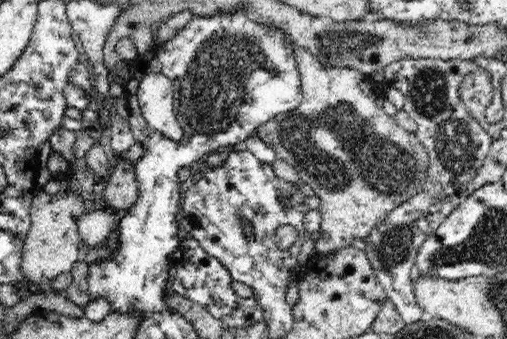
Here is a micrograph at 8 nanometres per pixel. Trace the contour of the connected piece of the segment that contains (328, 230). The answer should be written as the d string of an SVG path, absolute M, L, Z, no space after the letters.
M295 46L293 53L303 100L289 114L278 115L259 126L255 136L275 151L276 159L285 160L293 166L301 182L309 184L315 196L321 199L318 210L322 235L314 241L314 247L315 255L327 256L339 252L339 248L351 246L357 238L366 242L377 222L385 220L389 212L423 192L429 157L416 134L400 127L395 116L389 116L383 111L385 98L376 78L351 68L327 66L306 48Z

